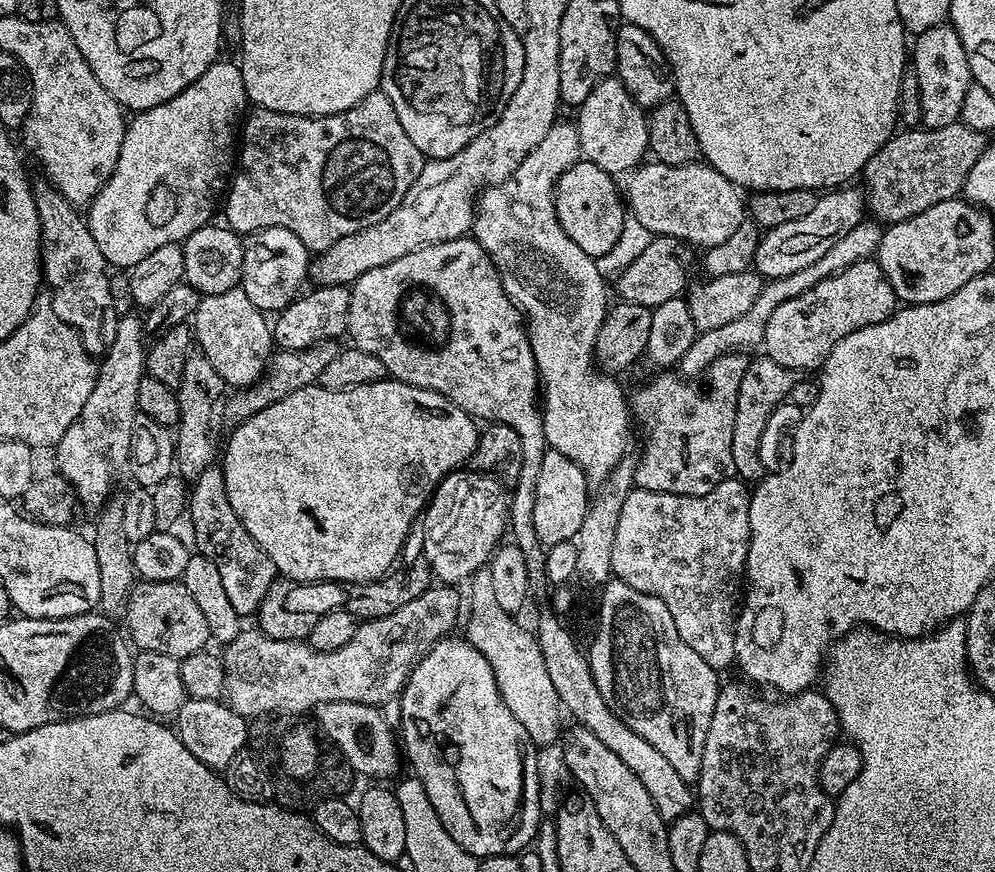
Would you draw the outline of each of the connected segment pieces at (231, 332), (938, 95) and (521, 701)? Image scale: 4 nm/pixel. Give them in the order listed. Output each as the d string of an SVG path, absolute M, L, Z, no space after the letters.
M241 287L226 290L226 294L201 295L194 315L194 340L199 351L210 358L210 366L218 370L225 385L233 389L253 384L267 368L274 351L269 317L260 312L250 298L246 298Z
M947 23L919 33L915 40L910 48L910 67L918 74L923 127L941 128L955 124L960 120L967 88L974 83L966 50L955 29Z
M485 566L469 577L470 614L466 624L465 639L490 662L498 690L514 718L522 722L526 732L538 748L553 747L560 738L561 704L557 691L546 671L541 648L535 635L516 624L513 615L498 606L497 587L491 567Z

